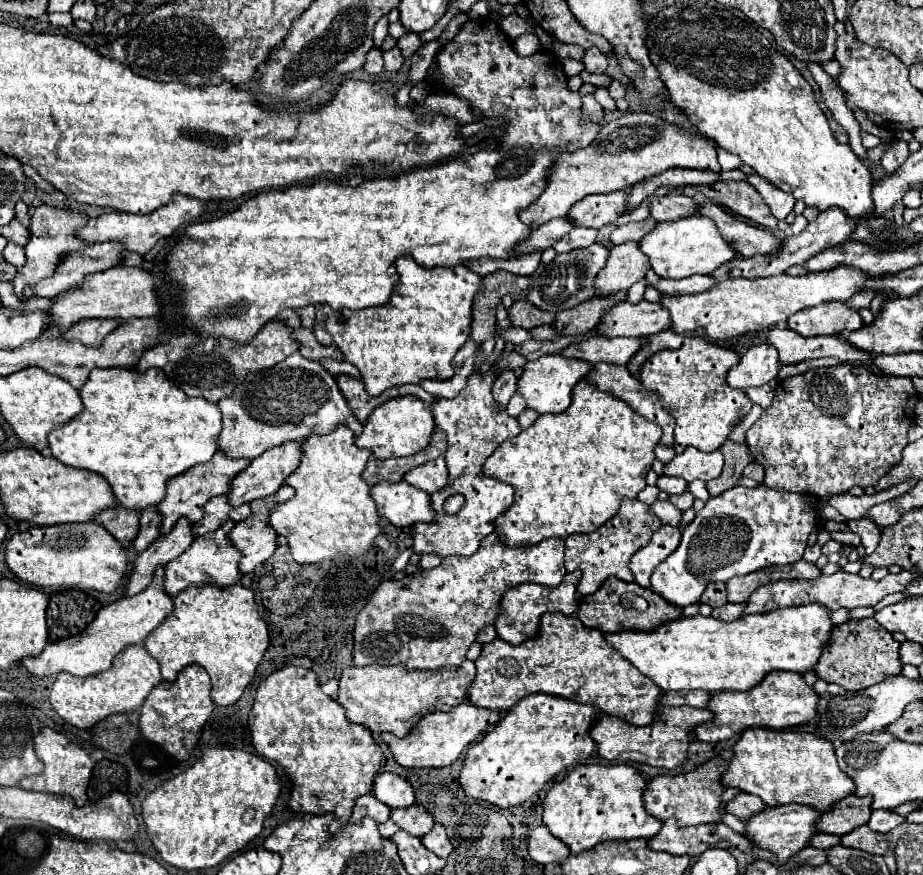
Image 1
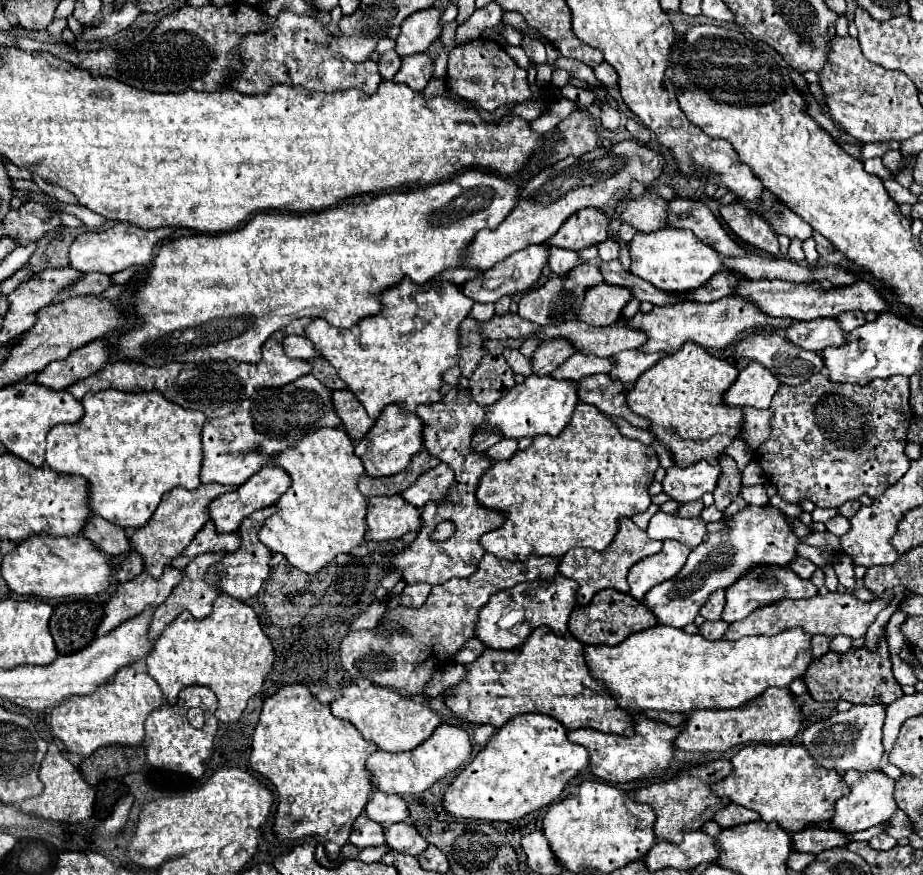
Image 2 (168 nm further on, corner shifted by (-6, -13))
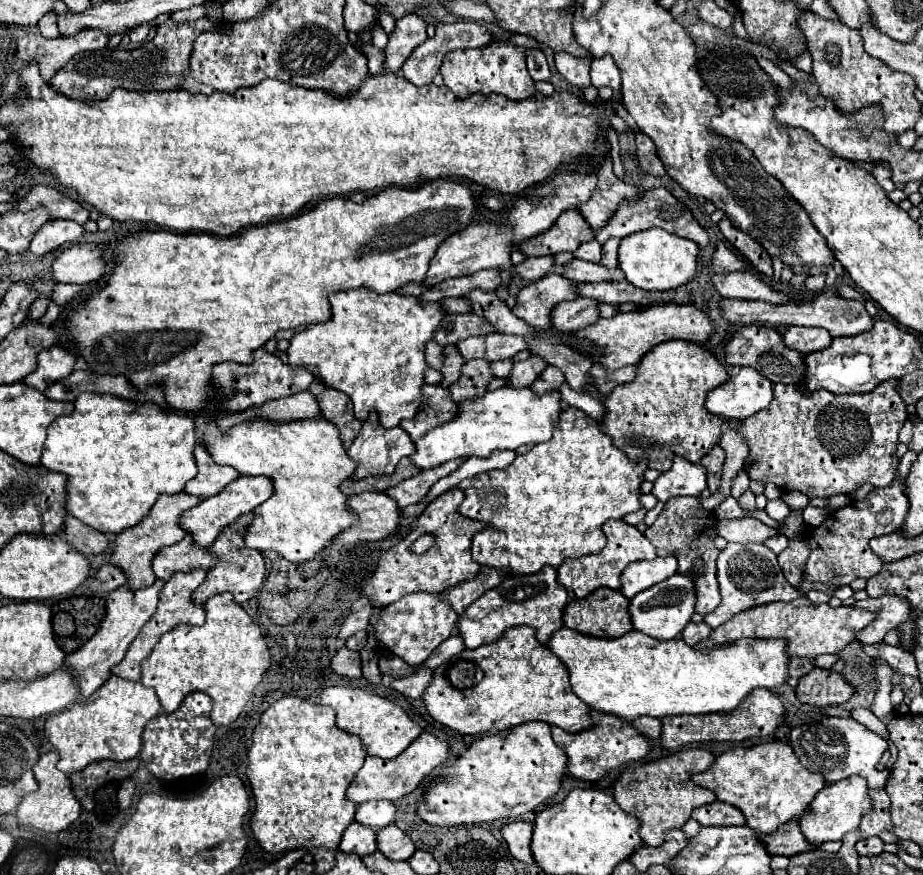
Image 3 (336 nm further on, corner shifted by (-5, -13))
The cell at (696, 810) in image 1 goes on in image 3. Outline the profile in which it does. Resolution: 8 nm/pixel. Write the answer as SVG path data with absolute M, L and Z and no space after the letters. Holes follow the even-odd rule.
M684 748L672 756L664 756L646 764L628 766L612 786L612 796L620 808L640 820L640 838L646 846L660 846L664 842L664 832L680 828L692 814L694 808L710 804L716 800L712 790L696 786L690 776L710 768L714 756L708 750Z

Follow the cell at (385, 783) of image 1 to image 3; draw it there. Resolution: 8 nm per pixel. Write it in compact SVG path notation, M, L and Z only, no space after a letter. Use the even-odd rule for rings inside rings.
M370 800L358 806L354 820L358 820L368 828L384 828L394 822L394 816L396 806L390 800Z

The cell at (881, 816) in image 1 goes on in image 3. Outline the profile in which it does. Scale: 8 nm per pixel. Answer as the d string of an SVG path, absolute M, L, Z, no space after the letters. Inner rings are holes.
M872 836L872 838L866 838L866 840L860 840L856 844L856 852L860 856L876 856L884 850L884 842L878 838L878 836Z

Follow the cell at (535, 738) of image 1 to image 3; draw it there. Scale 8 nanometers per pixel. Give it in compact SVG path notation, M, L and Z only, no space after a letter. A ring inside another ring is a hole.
M528 722L512 730L504 730L494 736L482 736L480 740L476 740L462 756L458 756L448 766L440 780L424 792L422 800L416 804L416 814L432 826L466 826L494 820L512 820L552 798L560 788L564 772L566 754L552 742L550 726L546 722Z

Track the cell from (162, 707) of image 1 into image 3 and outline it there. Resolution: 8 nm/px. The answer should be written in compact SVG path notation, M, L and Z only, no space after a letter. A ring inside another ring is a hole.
M192 692L182 700L176 712L158 714L146 724L142 732L140 758L156 778L170 782L202 774L208 768L216 732L216 726L210 720L210 710L212 710L212 698L206 696L204 692Z

